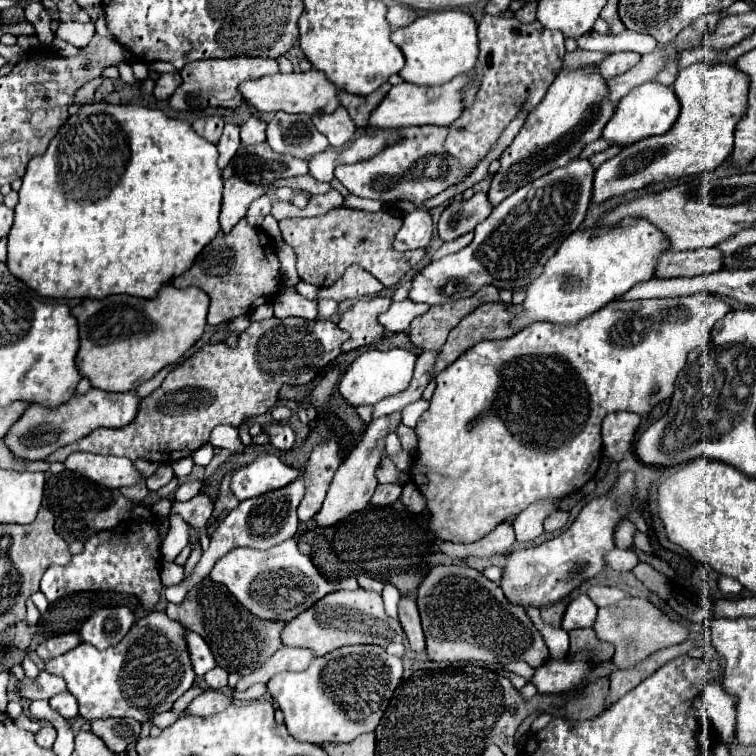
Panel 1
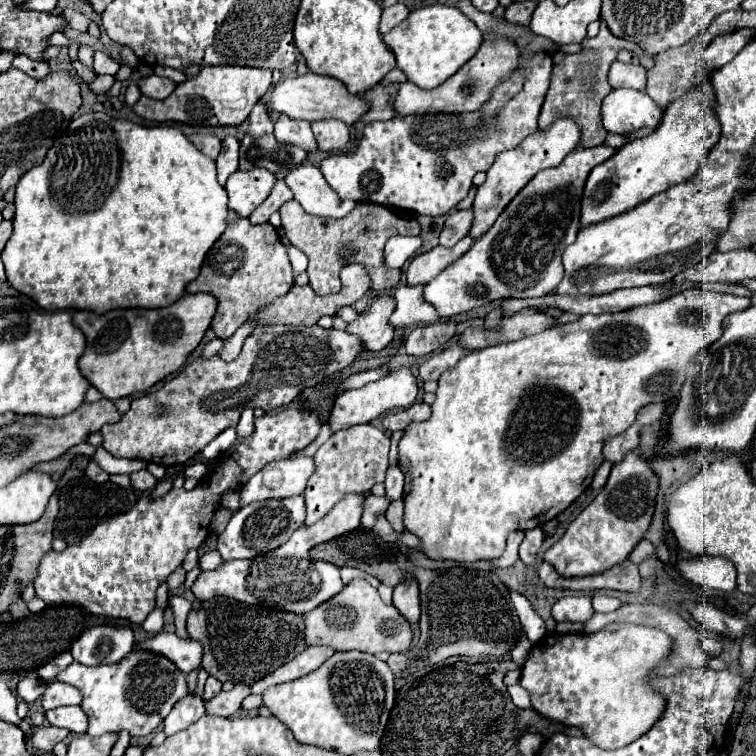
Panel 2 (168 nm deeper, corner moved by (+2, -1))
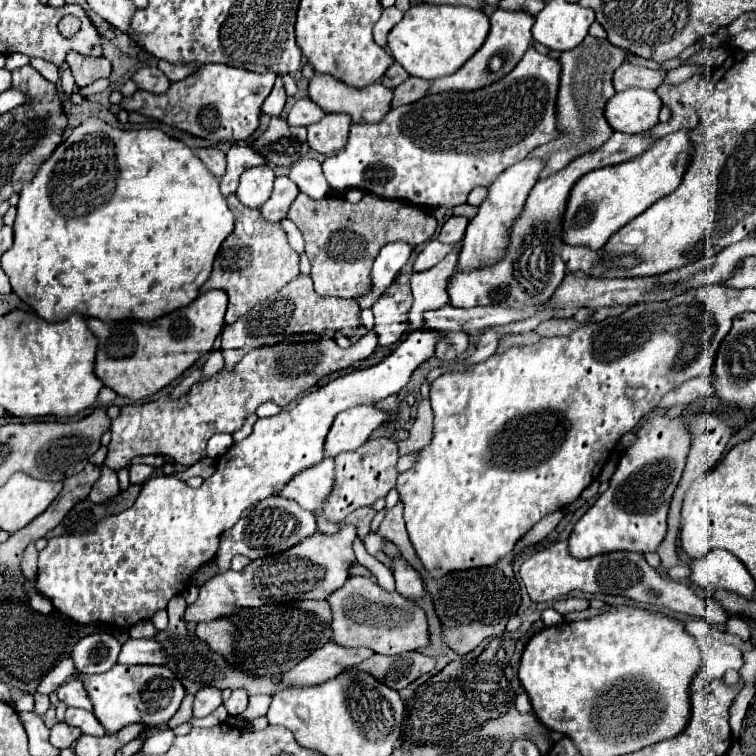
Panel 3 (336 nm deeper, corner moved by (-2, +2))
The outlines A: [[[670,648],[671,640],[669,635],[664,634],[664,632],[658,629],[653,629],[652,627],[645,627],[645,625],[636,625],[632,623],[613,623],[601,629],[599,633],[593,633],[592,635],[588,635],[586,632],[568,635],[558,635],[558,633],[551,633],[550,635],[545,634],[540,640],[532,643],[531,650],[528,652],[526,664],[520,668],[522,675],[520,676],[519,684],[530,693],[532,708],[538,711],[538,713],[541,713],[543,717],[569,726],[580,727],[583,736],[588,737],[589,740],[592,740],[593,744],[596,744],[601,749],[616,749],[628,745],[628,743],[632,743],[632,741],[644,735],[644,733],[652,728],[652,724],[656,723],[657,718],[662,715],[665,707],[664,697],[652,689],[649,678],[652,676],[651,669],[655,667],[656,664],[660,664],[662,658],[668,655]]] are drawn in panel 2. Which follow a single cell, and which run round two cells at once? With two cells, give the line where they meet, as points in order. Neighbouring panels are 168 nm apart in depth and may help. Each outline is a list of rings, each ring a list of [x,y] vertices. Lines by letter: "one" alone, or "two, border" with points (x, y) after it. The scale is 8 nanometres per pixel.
A: one

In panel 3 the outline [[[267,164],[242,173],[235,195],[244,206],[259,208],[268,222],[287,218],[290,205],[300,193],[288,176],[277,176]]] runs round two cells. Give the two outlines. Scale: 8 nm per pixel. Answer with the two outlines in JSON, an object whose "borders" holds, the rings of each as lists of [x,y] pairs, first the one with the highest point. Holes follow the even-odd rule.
{"borders":[[[[267,164],[242,173],[235,195],[244,206],[261,208],[273,192],[275,173]]],[[[277,176],[273,181],[273,192],[259,208],[268,222],[280,222],[287,218],[290,205],[300,193],[298,186],[288,176]]]]}

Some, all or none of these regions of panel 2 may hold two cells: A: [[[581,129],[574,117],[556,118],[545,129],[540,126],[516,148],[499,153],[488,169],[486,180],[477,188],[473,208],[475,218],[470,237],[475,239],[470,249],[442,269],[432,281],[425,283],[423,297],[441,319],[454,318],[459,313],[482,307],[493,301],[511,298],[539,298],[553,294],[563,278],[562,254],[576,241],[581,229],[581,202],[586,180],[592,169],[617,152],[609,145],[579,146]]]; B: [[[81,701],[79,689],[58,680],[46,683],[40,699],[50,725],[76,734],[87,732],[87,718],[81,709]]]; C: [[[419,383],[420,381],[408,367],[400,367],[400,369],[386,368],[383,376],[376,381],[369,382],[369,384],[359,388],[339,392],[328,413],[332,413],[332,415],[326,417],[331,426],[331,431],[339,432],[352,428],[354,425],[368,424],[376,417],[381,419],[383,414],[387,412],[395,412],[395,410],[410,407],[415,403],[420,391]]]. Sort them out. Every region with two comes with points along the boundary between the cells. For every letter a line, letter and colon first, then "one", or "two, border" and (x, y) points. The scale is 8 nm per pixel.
A: two, border (578, 146), (555, 166), (540, 170), (507, 203), (495, 221), (475, 239)
B: two, border (80, 706), (78, 704), (64, 704), (45, 711)
C: one

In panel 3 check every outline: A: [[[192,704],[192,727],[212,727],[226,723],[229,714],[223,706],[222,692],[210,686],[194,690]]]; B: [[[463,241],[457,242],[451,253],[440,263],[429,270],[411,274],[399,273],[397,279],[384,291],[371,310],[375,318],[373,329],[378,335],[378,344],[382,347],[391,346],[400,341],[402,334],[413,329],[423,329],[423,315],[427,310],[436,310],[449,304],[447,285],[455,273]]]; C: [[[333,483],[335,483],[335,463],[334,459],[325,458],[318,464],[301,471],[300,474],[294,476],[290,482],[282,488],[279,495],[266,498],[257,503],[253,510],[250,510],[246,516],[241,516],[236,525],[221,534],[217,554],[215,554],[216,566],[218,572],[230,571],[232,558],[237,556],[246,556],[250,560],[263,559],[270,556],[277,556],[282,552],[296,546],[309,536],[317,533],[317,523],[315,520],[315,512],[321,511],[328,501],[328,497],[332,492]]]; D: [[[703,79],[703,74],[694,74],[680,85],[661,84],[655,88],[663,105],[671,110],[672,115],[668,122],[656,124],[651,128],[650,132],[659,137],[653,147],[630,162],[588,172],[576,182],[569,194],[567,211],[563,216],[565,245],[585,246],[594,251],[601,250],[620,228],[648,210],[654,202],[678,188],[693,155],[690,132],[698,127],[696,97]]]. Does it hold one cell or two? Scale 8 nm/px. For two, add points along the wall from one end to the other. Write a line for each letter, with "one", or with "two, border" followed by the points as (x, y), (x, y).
A: two, border (222, 705), (216, 707), (204, 717), (192, 718)
B: two, border (410, 274), (408, 284), (412, 295), (412, 302), (407, 311), (407, 320), (412, 329)
C: two, border (279, 495), (297, 501), (314, 513)
D: two, border (690, 131), (682, 128), (659, 137)

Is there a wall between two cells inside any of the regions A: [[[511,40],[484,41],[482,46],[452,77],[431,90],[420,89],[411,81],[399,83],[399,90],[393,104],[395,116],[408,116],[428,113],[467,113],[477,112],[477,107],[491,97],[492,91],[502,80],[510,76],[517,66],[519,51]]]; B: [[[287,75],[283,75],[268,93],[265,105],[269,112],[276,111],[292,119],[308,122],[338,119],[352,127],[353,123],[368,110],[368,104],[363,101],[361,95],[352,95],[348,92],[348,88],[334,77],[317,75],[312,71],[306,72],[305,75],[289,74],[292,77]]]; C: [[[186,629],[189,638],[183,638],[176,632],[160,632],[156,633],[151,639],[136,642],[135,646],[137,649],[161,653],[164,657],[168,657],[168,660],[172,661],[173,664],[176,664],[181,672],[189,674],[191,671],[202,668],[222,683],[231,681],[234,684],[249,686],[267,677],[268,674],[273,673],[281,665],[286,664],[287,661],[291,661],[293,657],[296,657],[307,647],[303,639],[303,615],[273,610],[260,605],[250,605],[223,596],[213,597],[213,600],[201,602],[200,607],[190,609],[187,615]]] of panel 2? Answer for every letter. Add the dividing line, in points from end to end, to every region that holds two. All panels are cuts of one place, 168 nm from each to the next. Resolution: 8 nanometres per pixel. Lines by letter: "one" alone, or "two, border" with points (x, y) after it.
A: one
B: one
C: two, border (189, 638), (194, 637), (202, 647), (201, 667)

